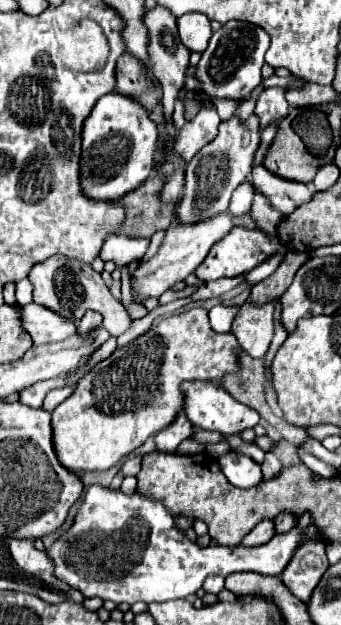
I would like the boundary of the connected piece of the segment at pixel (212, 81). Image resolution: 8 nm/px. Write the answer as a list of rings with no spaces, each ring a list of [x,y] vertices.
[[[239,20],[223,24],[211,36],[209,46],[197,64],[197,78],[203,82],[201,88],[209,96],[209,100],[205,100],[203,104],[209,104],[211,98],[233,98],[233,100],[249,98],[251,90],[259,86],[263,80],[261,66],[267,48],[269,48],[269,34],[259,26]]]

